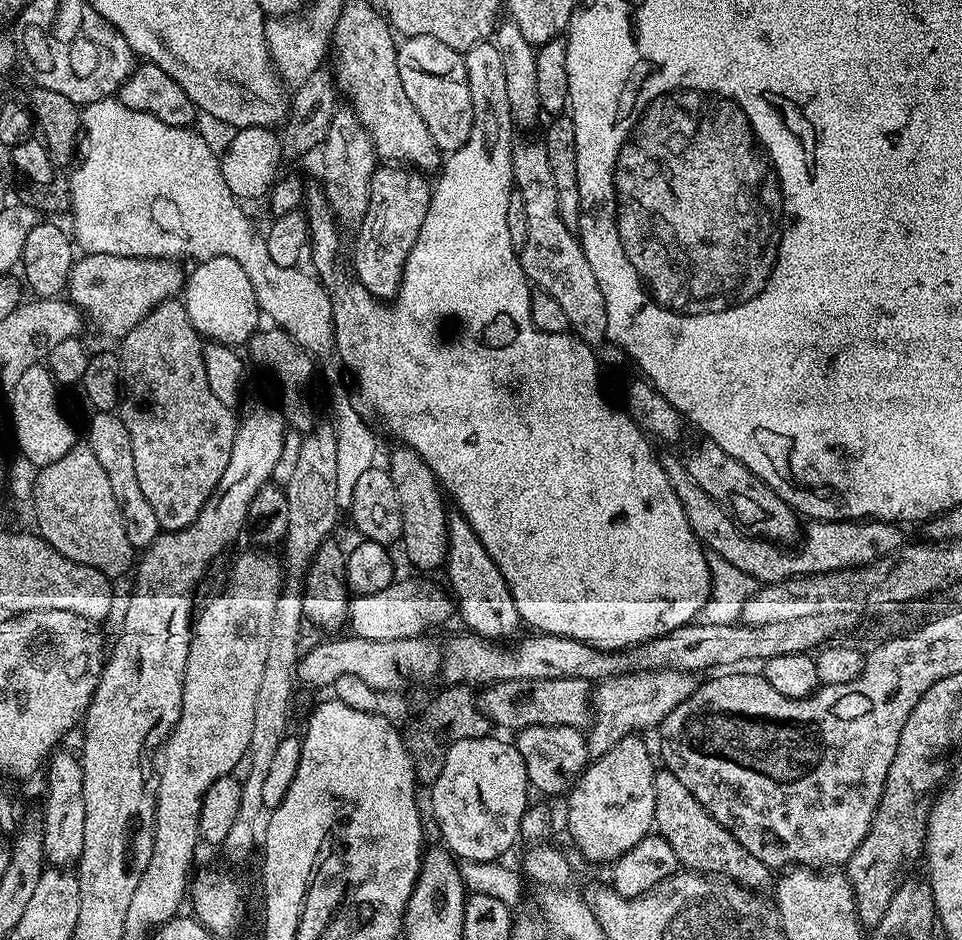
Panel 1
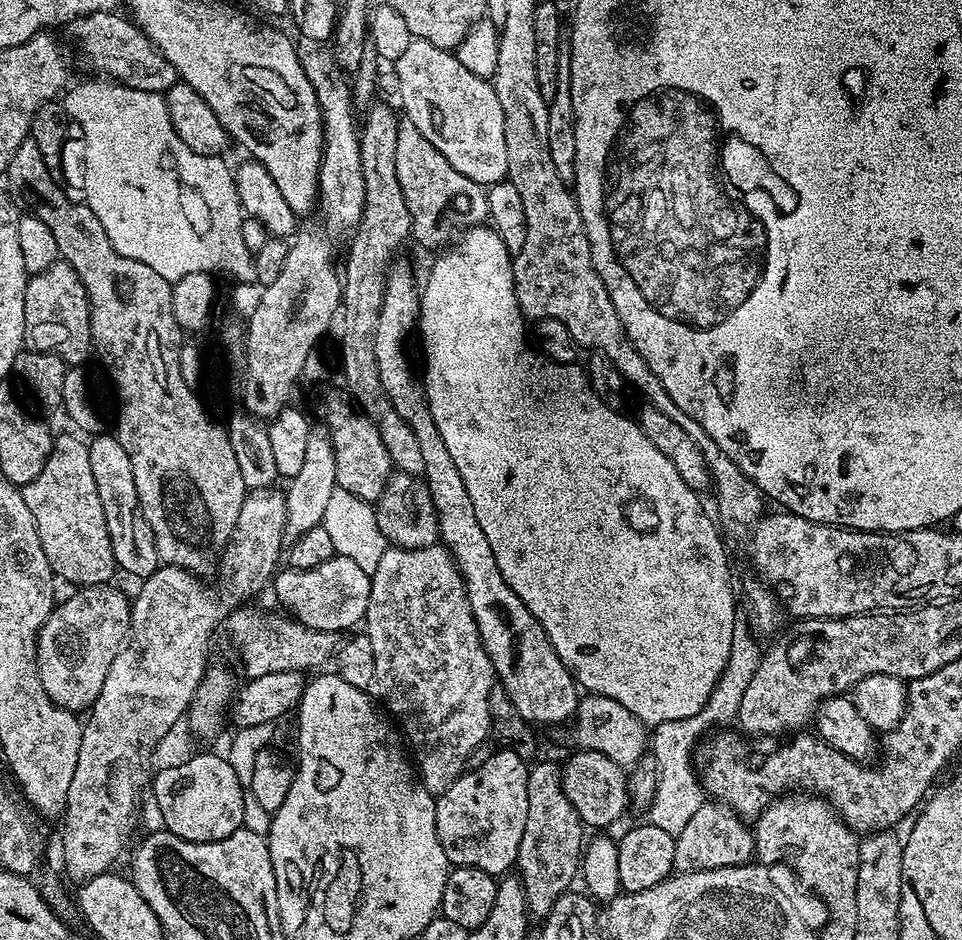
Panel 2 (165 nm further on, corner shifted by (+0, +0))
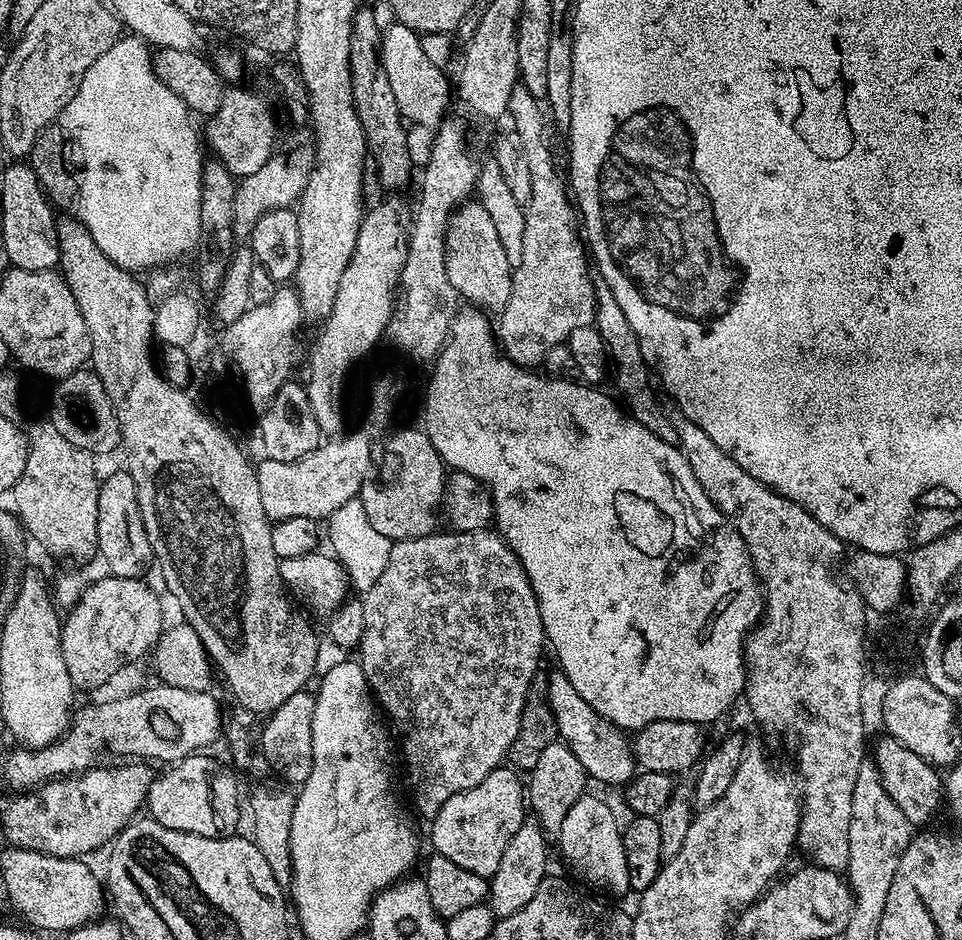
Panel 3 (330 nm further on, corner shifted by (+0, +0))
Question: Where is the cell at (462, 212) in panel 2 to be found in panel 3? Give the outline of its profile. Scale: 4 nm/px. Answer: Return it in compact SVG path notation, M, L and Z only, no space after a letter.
M469 199L448 217L448 229L444 232L444 265L446 278L450 278L452 291L459 299L461 296L469 305L492 314L506 306L514 265L506 258L494 221L486 214L486 206L482 206L479 199Z

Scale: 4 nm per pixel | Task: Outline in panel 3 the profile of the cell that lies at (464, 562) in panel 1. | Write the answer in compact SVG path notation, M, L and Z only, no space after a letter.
M556 670L546 683L546 695L548 705L552 708L554 722L559 739L572 749L574 758L582 762L585 777L597 780L600 784L620 784L627 785L628 781L637 775L638 765L636 759L632 757L632 745L629 737L615 724L611 724L578 690L574 690L574 685L570 678L566 678L563 672Z

